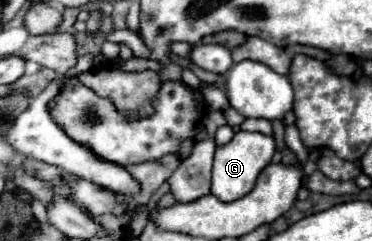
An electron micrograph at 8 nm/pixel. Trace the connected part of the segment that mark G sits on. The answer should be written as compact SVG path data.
M239 130L229 144L219 146L215 150L211 194L217 196L221 202L233 202L239 200L241 196L247 196L253 190L253 184L257 184L257 176L261 174L261 170L271 162L273 154L275 140L271 136Z

